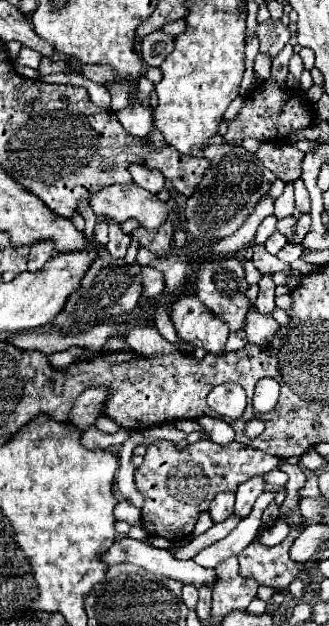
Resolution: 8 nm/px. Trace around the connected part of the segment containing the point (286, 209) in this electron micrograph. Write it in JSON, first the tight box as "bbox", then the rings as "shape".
{"bbox":[275,183,295,217],"shape":[[[293,183],[285,185],[285,191],[275,199],[275,209],[277,209],[277,217],[285,217],[291,215],[295,209],[295,197],[293,197]]]}

